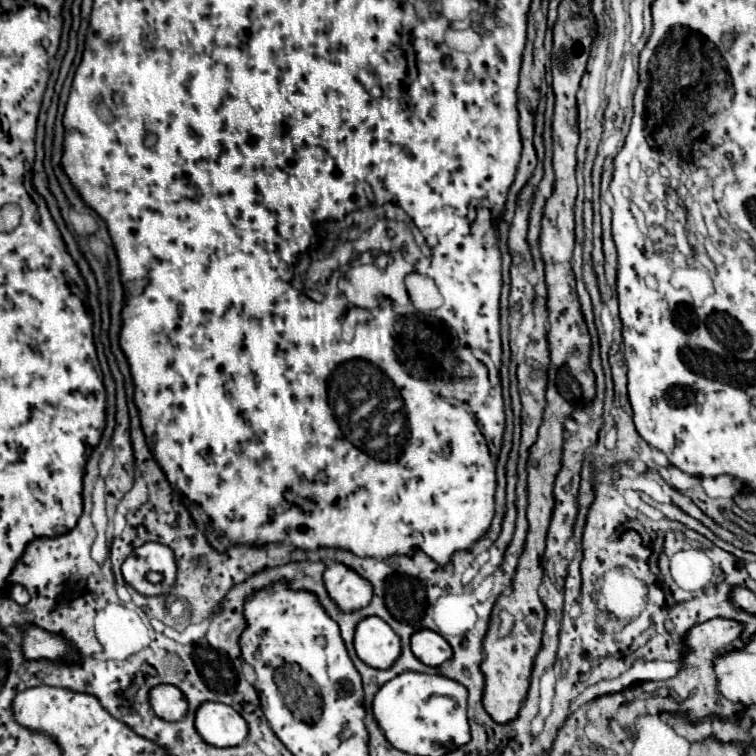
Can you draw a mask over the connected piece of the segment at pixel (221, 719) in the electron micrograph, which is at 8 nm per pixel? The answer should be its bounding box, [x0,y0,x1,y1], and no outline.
[196,702,248,748]

